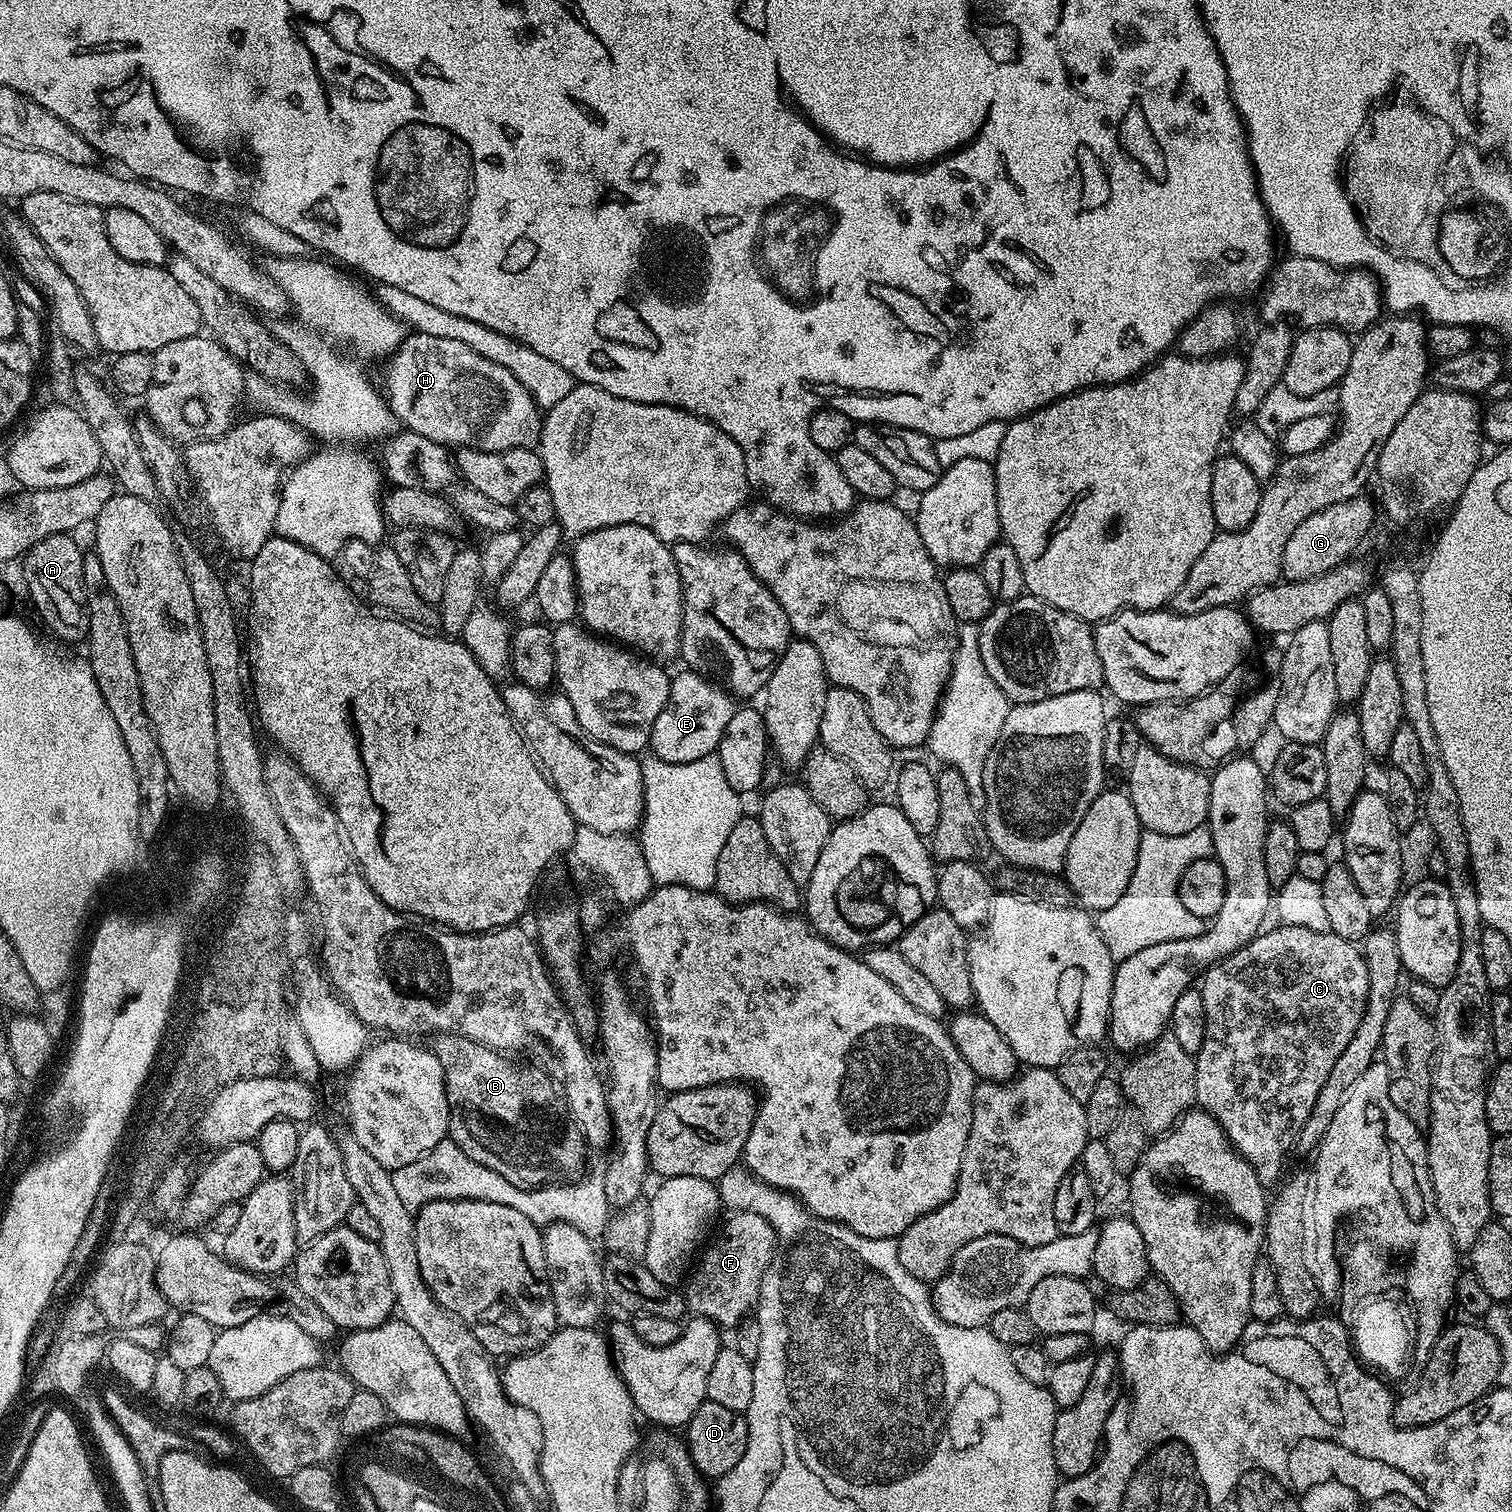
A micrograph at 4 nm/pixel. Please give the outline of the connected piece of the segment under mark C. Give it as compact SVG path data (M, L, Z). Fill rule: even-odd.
M1281 923L1277 927L1261 931L1246 946L1203 973L1204 984L1199 990L1206 1006L1206 1038L1194 1053L1196 1104L1222 1126L1237 1154L1250 1162L1254 1174L1266 1186L1281 1179L1284 1155L1293 1151L1296 1137L1310 1118L1314 1102L1318 1102L1318 1090L1354 1038L1370 990L1364 953L1353 941L1305 926Z

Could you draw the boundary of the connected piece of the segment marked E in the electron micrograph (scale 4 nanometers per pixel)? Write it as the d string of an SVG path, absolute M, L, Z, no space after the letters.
M691 670L683 671L671 677L668 701L662 714L654 718L648 739L651 755L667 764L694 762L713 755L719 749L722 734L726 734L726 726L738 707L737 701L721 685Z

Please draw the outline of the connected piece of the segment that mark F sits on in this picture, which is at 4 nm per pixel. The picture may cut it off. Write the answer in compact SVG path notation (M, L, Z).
M733 1211L731 1215L720 1237L703 1249L699 1257L700 1265L698 1260L687 1277L688 1288L683 1289L688 1312L705 1316L724 1330L735 1329L742 1321L749 1319L760 1299L762 1278L778 1256L778 1237L766 1217L738 1211Z

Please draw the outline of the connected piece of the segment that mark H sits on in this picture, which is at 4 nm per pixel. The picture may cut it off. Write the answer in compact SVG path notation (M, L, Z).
M413 331L392 353L388 364L386 399L399 423L409 432L422 434L452 450L473 448L487 452L501 452L511 448L531 448L540 443L542 410L534 402L530 390L498 362L482 358L470 346L454 342L451 338L434 338L434 334Z

